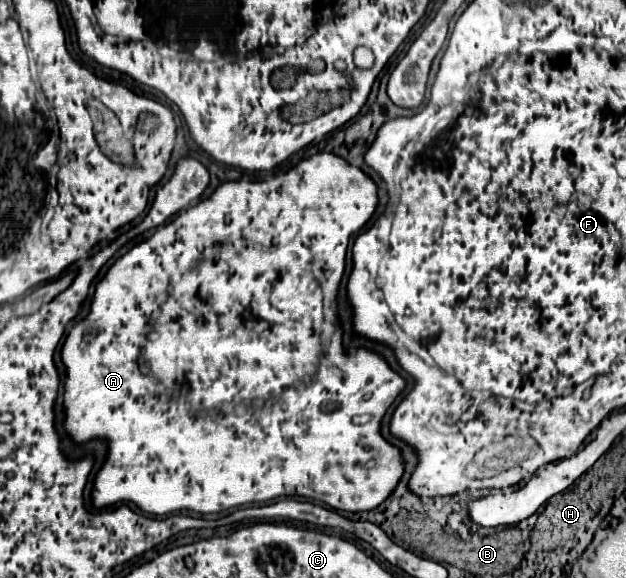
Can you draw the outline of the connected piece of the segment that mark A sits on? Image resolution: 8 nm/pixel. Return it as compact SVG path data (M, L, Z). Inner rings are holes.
M314 154L306 160L298 161L288 172L270 173L263 180L224 182L210 198L188 208L170 224L156 228L148 240L136 244L128 254L114 262L108 274L96 284L90 314L74 324L62 348L62 360L66 366L64 426L74 442L106 438L110 444L108 458L94 480L92 502L96 508L112 506L116 502L134 502L140 510L156 516L184 510L214 514L244 504L268 502L280 496L302 496L320 500L336 510L362 512L376 508L392 494L394 486L402 478L404 466L400 450L380 436L380 420L394 398L404 390L406 382L392 368L388 368L382 356L374 352L360 348L346 356L342 350L341 329L323 346L323 354L320 354L322 350L318 338L324 318L322 284L336 284L338 288L344 273L348 238L370 220L376 204L376 184L360 168L350 166L334 154ZM336 258L340 258L340 266L334 264ZM148 378L162 384L162 388L158 388L156 392L148 392Z

